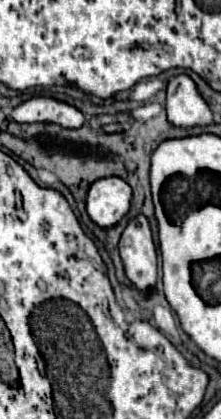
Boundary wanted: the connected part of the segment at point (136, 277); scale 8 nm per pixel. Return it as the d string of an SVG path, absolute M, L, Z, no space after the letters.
M133 218L121 234L119 254L125 274L139 292L149 292L157 282L157 252L147 218Z

